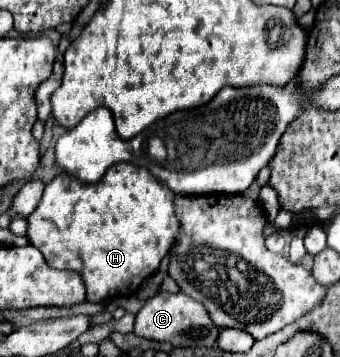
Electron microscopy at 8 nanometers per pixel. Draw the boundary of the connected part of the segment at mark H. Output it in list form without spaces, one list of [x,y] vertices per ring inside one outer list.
[[[130,162],[112,166],[98,184],[82,184],[68,174],[60,174],[46,184],[38,208],[28,216],[28,240],[44,254],[48,266],[76,270],[82,276],[86,300],[102,302],[112,296],[132,296],[138,286],[158,270],[162,258],[176,242],[180,222],[174,196],[176,194],[146,168]]]

